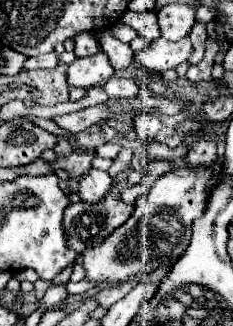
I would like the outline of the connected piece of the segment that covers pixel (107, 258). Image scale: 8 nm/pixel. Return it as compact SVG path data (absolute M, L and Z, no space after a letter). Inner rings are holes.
M180 167L162 175L154 187L136 201L132 217L120 225L102 245L86 249L80 255L84 267L84 281L100 287L126 283L138 273L164 269L164 273L182 257L190 245L190 229L194 219L206 211L206 185L212 175L212 167Z

